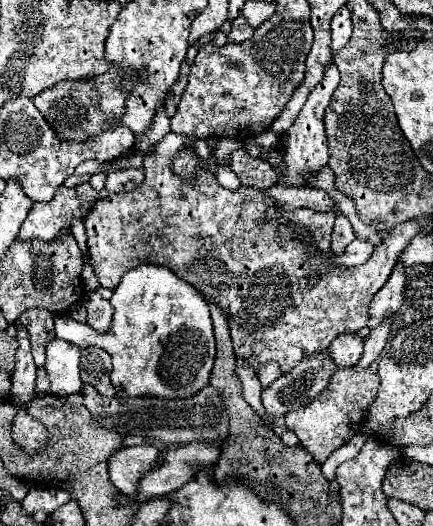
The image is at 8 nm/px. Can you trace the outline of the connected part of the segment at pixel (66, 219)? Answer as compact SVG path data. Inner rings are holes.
M60 186L52 202L36 202L26 220L22 222L16 240L42 240L54 242L60 234L70 232L74 220L86 220L92 208L84 208L80 204L80 196L74 186Z

